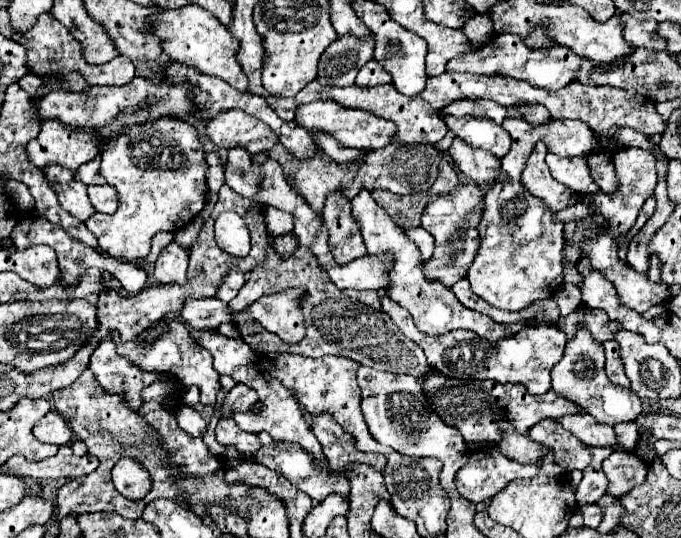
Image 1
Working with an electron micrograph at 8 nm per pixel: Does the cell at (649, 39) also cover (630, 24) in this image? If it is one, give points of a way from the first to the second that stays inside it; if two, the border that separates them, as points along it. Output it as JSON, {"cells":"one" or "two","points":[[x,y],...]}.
{"cells":"one","points":[[638,36]]}

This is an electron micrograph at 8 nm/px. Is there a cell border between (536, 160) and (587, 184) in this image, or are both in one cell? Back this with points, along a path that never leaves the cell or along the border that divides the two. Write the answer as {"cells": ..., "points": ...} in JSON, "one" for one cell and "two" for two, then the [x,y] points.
{"cells":"two","points":[[549,151],[546,156],[546,162],[551,170],[551,175],[559,183],[580,194]]}

